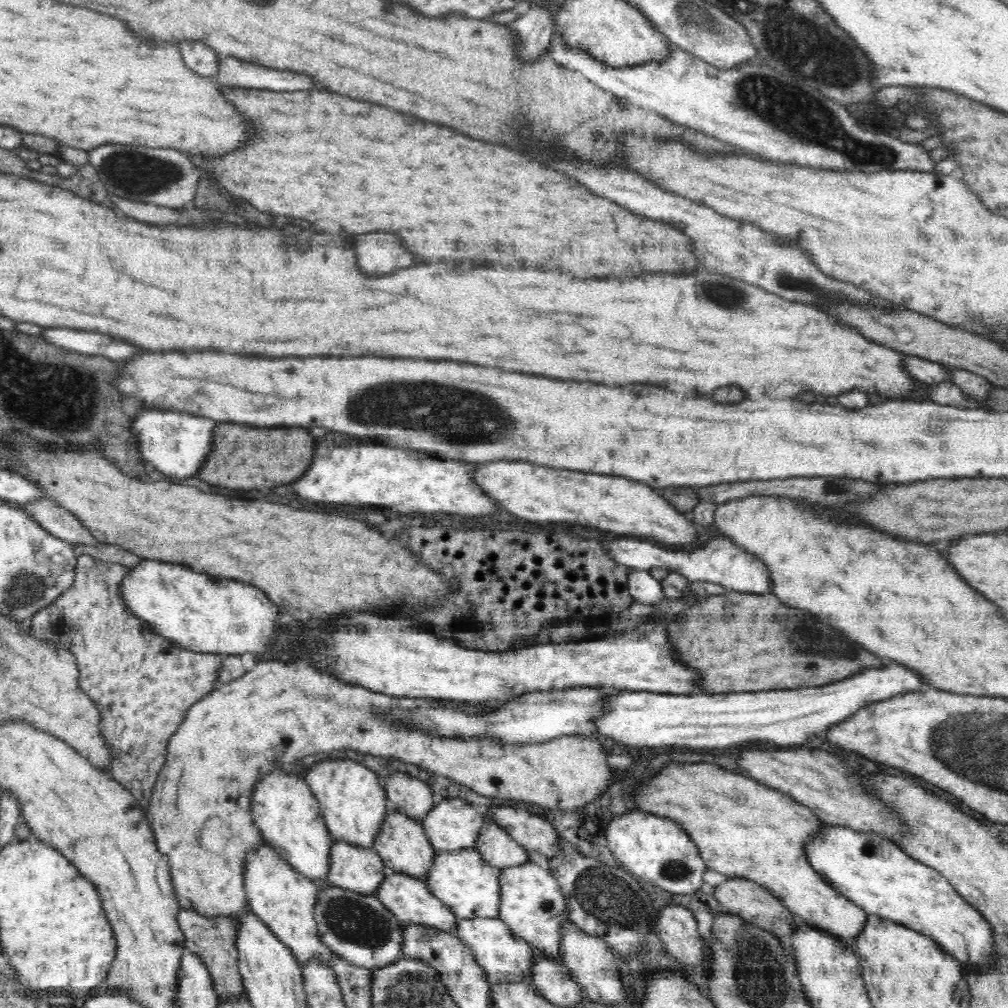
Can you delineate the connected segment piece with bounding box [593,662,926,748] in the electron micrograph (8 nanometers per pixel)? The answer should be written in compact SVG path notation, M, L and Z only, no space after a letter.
M890 662L882 668L864 670L840 682L818 688L768 690L750 694L668 694L648 691L612 692L601 704L604 714L593 720L595 730L628 746L690 746L690 748L742 748L752 744L800 746L814 736L824 735L826 728L844 722L860 708L890 700L898 694L918 692L926 686L916 672Z

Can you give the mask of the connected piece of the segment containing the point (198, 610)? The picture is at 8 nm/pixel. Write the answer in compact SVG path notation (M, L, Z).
M144 559L141 560L141 563L138 566L131 568L130 572L128 572L128 576L122 580L122 588L120 588L120 591L122 591L122 599L124 599L124 603L126 603L126 607L128 607L130 613L154 625L154 632L160 636L169 638L175 645L177 645L179 650L190 650L196 653L214 653L221 657L226 655L241 655L246 654L246 652L261 655L270 650L272 640L274 640L274 636L276 636L276 620L278 620L278 616L280 616L278 608L276 608L276 606L274 606L274 604L272 604L272 602L270 602L258 588L248 586L248 584L244 584L244 582L224 580L224 578L208 578L208 575L204 576L204 574L184 565Z

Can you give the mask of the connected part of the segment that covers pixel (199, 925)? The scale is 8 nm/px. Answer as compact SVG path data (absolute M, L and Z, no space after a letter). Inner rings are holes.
M183 910L178 912L178 924L184 937L186 937L186 949L197 954L212 977L214 990L221 1002L228 1002L230 998L240 998L245 992L242 975L238 970L238 949L236 949L236 936L238 936L238 919L228 916L214 916L206 918L194 910Z

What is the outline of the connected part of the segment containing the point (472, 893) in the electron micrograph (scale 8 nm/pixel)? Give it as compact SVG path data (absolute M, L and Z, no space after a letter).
M466 848L452 852L438 851L430 866L426 885L458 919L499 918L501 904L500 869L490 866L479 850Z

